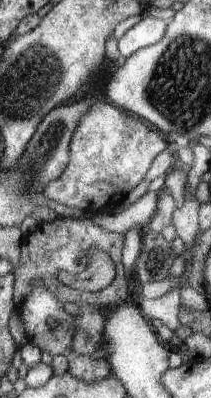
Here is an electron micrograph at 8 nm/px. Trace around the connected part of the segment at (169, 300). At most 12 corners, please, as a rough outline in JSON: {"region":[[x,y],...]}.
{"region":[[169,289],[159,299],[141,299],[147,319],[163,321],[177,331],[181,289]]}

